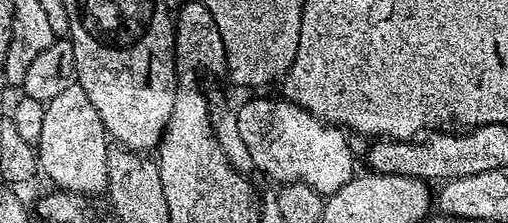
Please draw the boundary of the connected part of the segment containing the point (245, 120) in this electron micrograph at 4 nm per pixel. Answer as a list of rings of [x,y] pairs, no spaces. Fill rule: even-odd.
[[[258,97],[237,106],[240,135],[252,154],[254,168],[274,183],[308,183],[323,195],[340,191],[356,175],[351,138],[339,126],[327,125],[288,100],[277,100]]]

